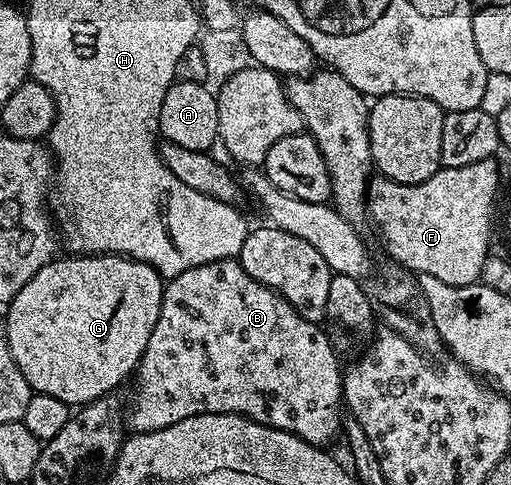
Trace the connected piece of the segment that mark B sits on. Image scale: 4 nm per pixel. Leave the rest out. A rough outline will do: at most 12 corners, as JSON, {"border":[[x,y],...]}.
{"border":[[223,259],[164,284],[136,433],[245,415],[327,448],[321,324]]}

